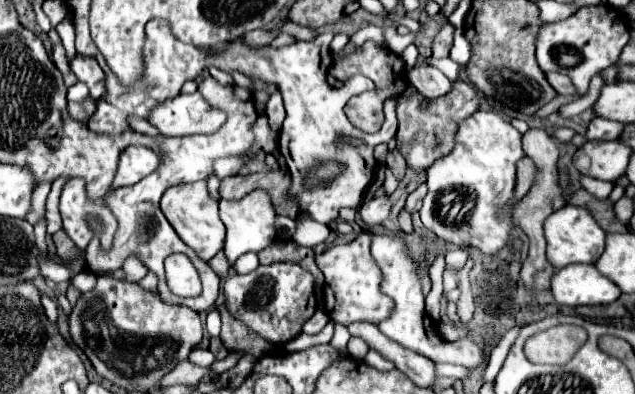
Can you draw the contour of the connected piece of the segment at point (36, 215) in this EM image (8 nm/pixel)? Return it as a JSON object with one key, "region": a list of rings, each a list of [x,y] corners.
{"region":[[[41,182],[36,187],[33,196],[31,198],[31,211],[29,216],[25,218],[29,224],[37,224],[45,218],[45,198],[47,198],[52,184],[50,182]]]}

